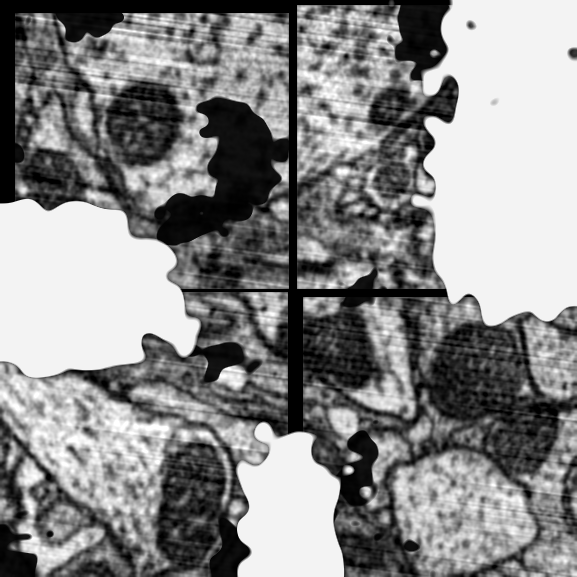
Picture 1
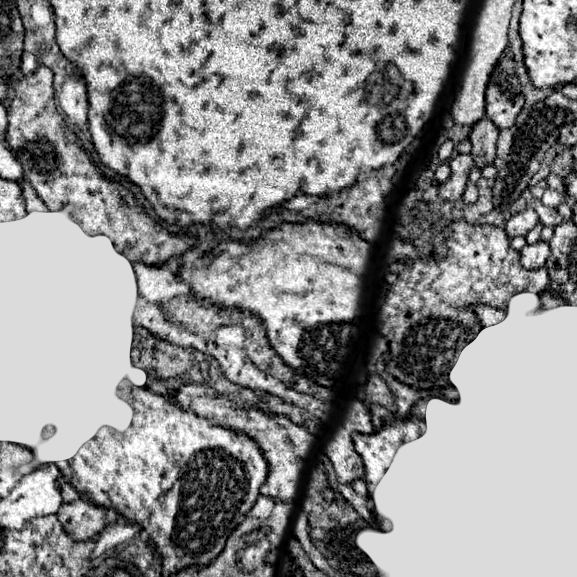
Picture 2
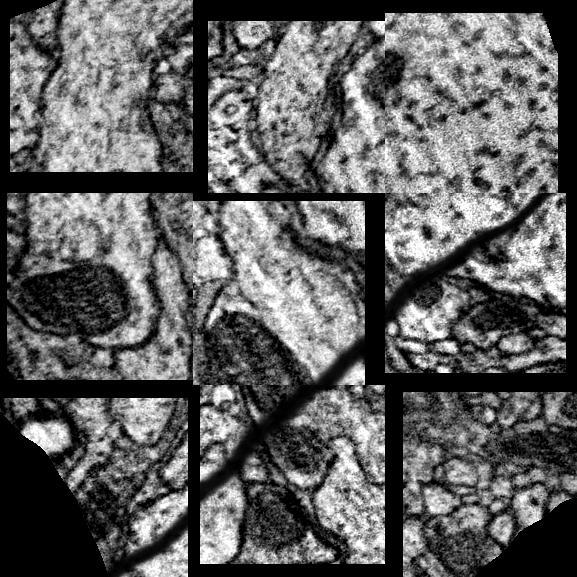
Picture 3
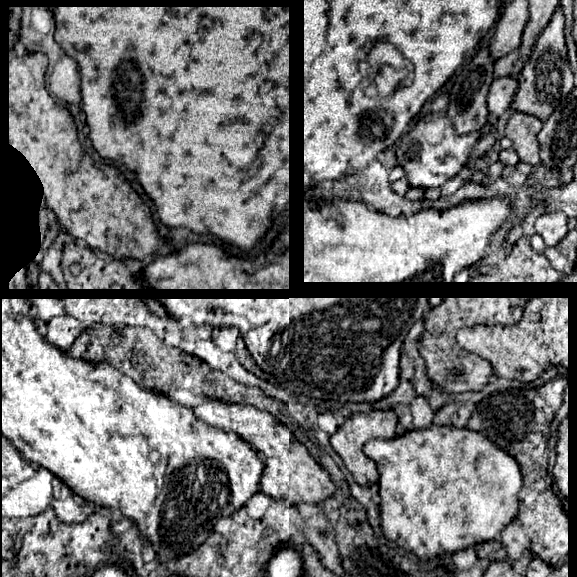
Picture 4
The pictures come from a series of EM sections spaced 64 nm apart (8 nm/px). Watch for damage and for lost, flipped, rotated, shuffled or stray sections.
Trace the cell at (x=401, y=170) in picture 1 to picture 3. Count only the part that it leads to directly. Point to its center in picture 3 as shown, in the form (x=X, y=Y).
(x=424, y=311)

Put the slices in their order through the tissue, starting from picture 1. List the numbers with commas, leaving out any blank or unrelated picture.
1, 2, 3, 4

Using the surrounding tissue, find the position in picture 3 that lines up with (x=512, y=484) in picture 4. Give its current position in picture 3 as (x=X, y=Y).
(x=227, y=555)

